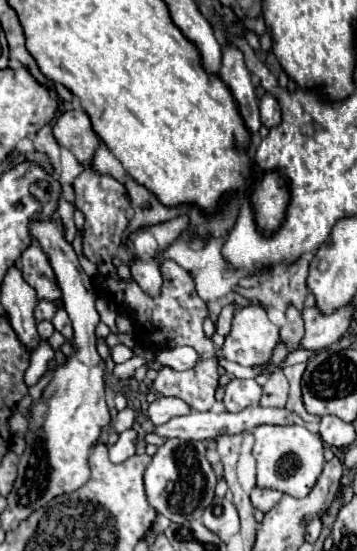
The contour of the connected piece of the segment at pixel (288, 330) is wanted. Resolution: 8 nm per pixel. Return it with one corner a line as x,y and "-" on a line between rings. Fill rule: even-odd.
290,305
286,311
286,323
280,327
280,339
290,341
290,345
302,339
302,317
294,305

